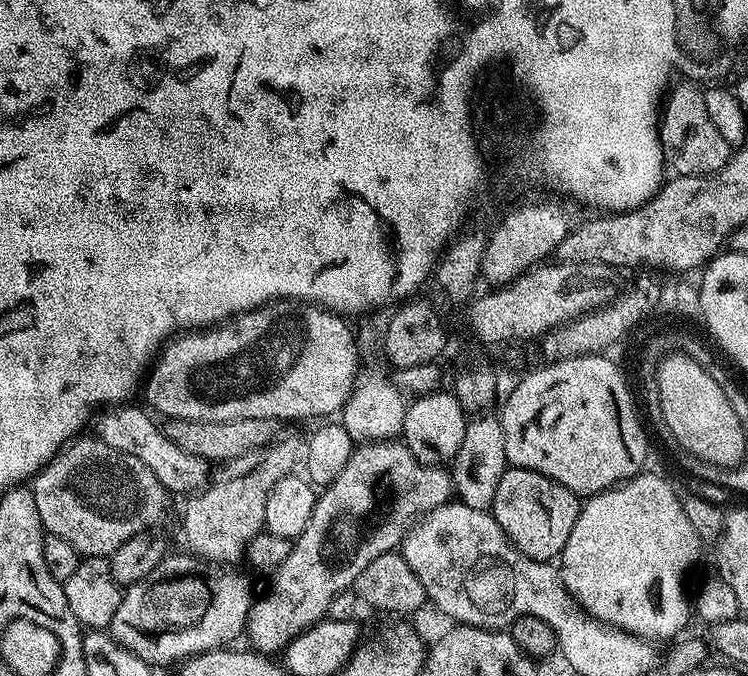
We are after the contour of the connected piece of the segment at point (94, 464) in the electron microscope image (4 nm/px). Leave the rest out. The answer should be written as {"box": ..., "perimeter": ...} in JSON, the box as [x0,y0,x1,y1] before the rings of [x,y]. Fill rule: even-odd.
{"box":[31,438,169,557],"perimeter":[[[76,438],[56,453],[56,457],[48,465],[41,468],[31,481],[34,494],[34,506],[38,506],[38,518],[42,522],[45,533],[63,538],[80,552],[81,557],[111,557],[122,542],[130,542],[130,538],[147,533],[164,516],[168,508],[169,493],[154,476],[152,470],[138,458],[124,454],[113,447],[104,445],[100,439]]]}

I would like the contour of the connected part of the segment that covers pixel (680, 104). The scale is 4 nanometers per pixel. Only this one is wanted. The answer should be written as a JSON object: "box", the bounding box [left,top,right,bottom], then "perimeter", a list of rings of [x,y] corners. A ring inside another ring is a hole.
{"box":[658,84,732,176],"perimeter":[[[680,84],[667,93],[658,127],[665,165],[679,176],[703,176],[719,170],[732,153],[732,148],[712,124],[703,91],[692,84]]]}

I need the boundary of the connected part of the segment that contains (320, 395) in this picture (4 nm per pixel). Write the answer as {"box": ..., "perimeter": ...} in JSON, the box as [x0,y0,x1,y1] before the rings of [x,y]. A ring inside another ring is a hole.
{"box":[142,300,362,422],"perimeter":[[[274,300],[263,308],[251,308],[222,324],[185,331],[161,347],[142,384],[144,400],[149,405],[144,404],[153,413],[161,412],[161,417],[198,422],[234,422],[244,418],[285,422],[308,420],[311,416],[335,417],[350,398],[356,385],[356,373],[362,364],[356,349],[356,336],[347,323],[349,321],[343,315],[318,304]]]}

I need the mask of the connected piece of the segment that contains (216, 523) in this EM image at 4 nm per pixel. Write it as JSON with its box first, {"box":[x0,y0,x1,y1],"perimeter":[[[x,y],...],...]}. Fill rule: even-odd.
{"box":[184,435,302,565],"perimeter":[[[281,435],[258,449],[252,449],[241,457],[228,463],[221,463],[211,473],[207,484],[195,494],[187,497],[188,505],[184,508],[184,540],[188,543],[187,551],[202,560],[211,560],[214,564],[239,565],[244,560],[244,551],[258,533],[265,531],[266,498],[274,490],[274,482],[293,475],[295,466],[302,456],[302,440],[296,436]]]}

